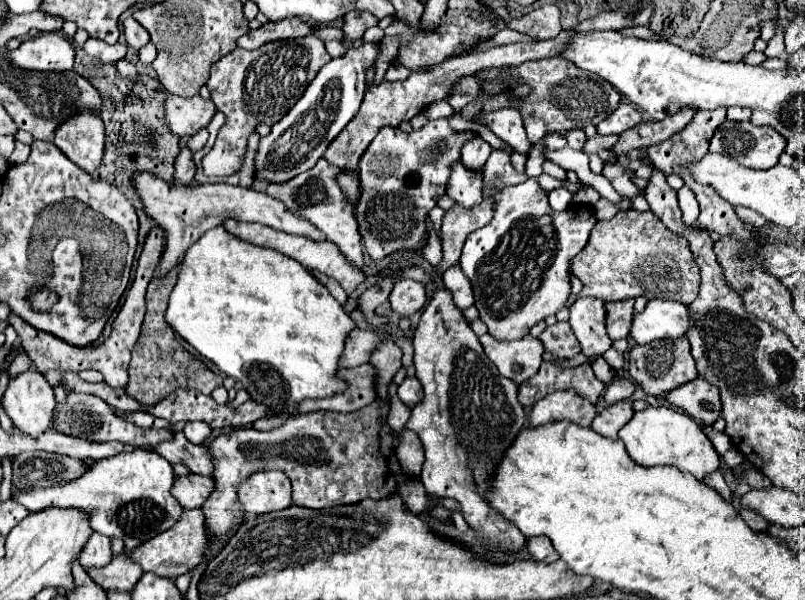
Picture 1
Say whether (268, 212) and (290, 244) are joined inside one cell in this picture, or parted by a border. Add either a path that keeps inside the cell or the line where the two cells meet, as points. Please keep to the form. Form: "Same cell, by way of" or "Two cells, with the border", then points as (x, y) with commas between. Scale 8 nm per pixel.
Two cells, with the border (222, 225), (226, 219), (232, 218), (243, 222), (262, 223), (262, 225), (273, 227), (278, 231), (315, 239), (315, 242), (322, 242), (325, 238)

